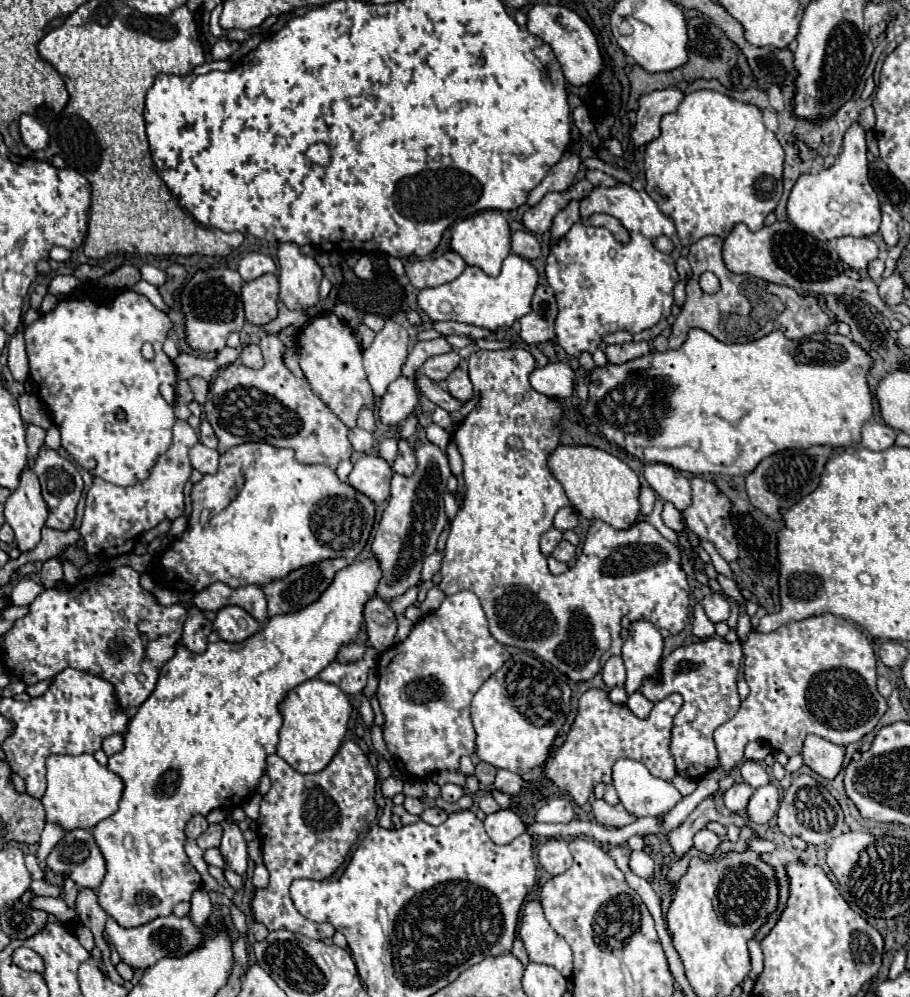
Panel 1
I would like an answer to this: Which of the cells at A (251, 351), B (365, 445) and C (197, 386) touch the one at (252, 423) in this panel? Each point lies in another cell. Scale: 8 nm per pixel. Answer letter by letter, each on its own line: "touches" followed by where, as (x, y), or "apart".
A: touches (255, 368)
B: touches (350, 442)
C: touches (206, 394)

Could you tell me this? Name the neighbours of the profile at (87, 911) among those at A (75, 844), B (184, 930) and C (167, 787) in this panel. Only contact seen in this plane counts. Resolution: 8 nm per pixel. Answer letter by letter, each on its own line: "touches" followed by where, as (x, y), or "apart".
A: touches (88, 887)
B: touches (104, 925)
C: touches (100, 904)

